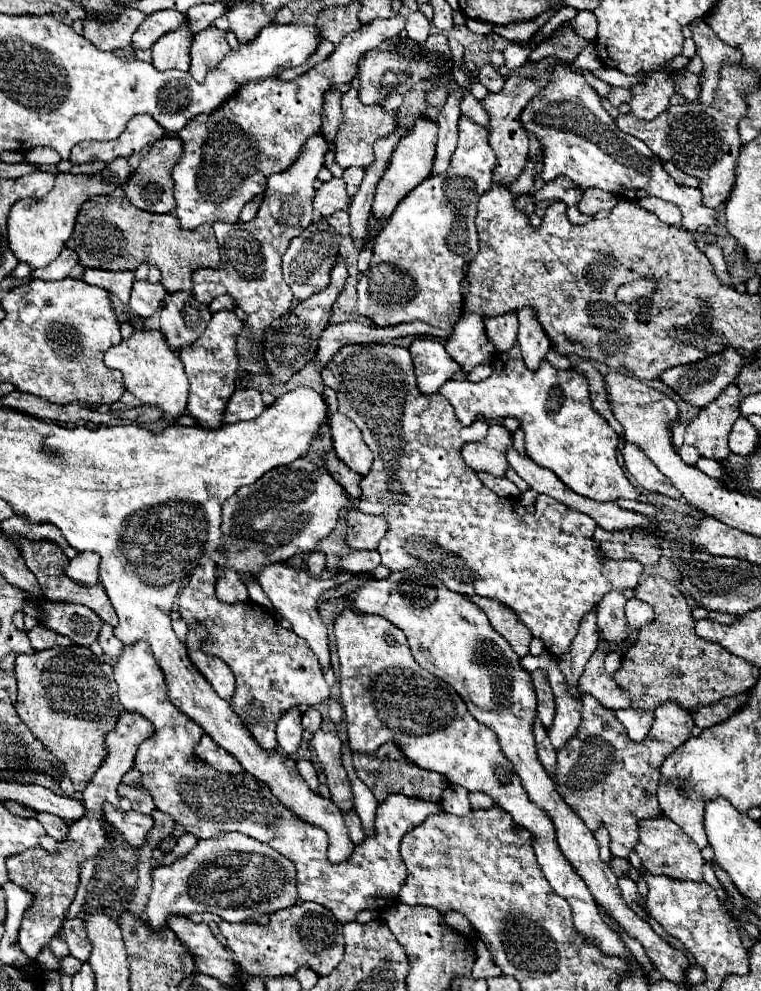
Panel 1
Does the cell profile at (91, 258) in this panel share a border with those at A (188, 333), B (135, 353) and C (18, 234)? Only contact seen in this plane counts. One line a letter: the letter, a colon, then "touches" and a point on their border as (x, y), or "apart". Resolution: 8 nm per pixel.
A: touches (179, 290)
B: apart
C: touches (80, 206)

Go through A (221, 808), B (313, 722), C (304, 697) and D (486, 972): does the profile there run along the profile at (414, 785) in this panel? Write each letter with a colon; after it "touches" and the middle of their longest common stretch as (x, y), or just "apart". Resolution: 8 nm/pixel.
A: touches (409, 797)
B: apart
C: apart
D: apart

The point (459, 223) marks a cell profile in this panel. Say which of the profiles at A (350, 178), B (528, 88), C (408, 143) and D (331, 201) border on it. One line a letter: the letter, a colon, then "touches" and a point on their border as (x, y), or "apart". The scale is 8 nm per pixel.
A: apart
B: touches (494, 169)
C: touches (404, 197)
D: apart

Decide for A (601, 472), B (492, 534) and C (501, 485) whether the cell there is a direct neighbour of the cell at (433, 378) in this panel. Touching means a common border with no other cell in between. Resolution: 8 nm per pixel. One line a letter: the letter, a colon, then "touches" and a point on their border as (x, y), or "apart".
A: touches (445, 382)
B: touches (415, 376)
C: apart

